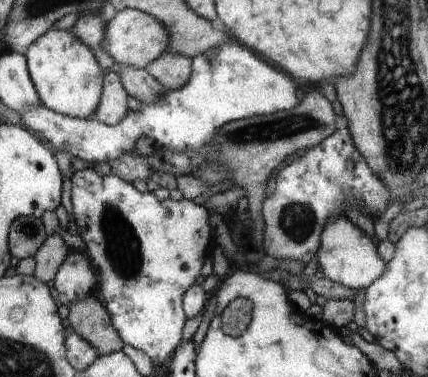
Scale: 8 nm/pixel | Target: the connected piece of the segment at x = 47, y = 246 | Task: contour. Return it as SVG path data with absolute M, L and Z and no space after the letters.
M60 232L51 236L47 235L45 242L34 256L36 267L33 276L39 282L51 283L70 251L70 247L65 244Z

